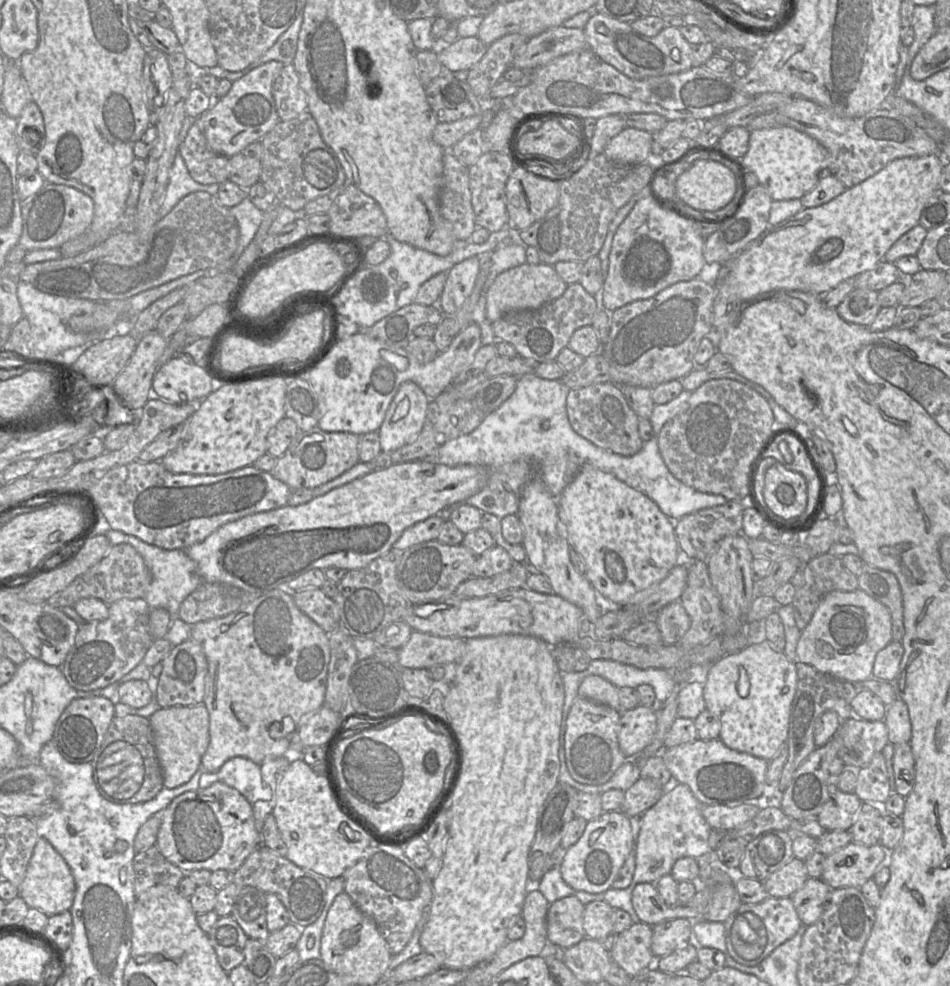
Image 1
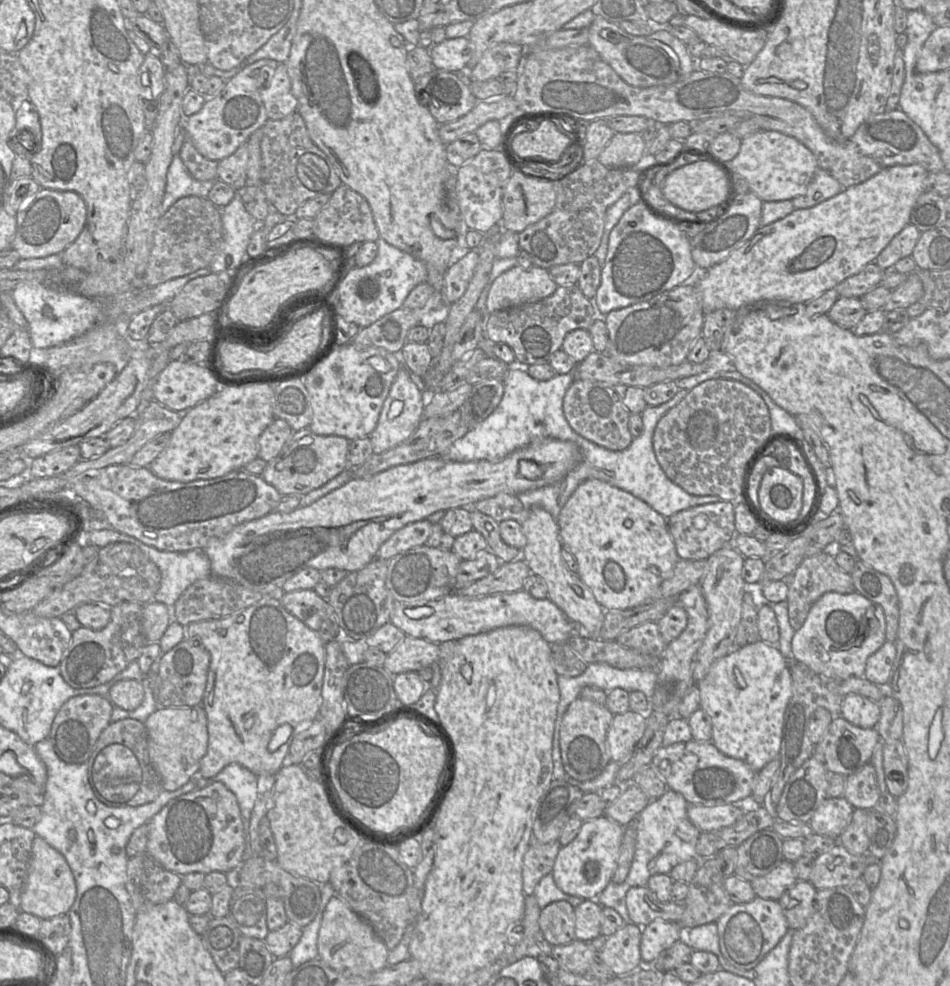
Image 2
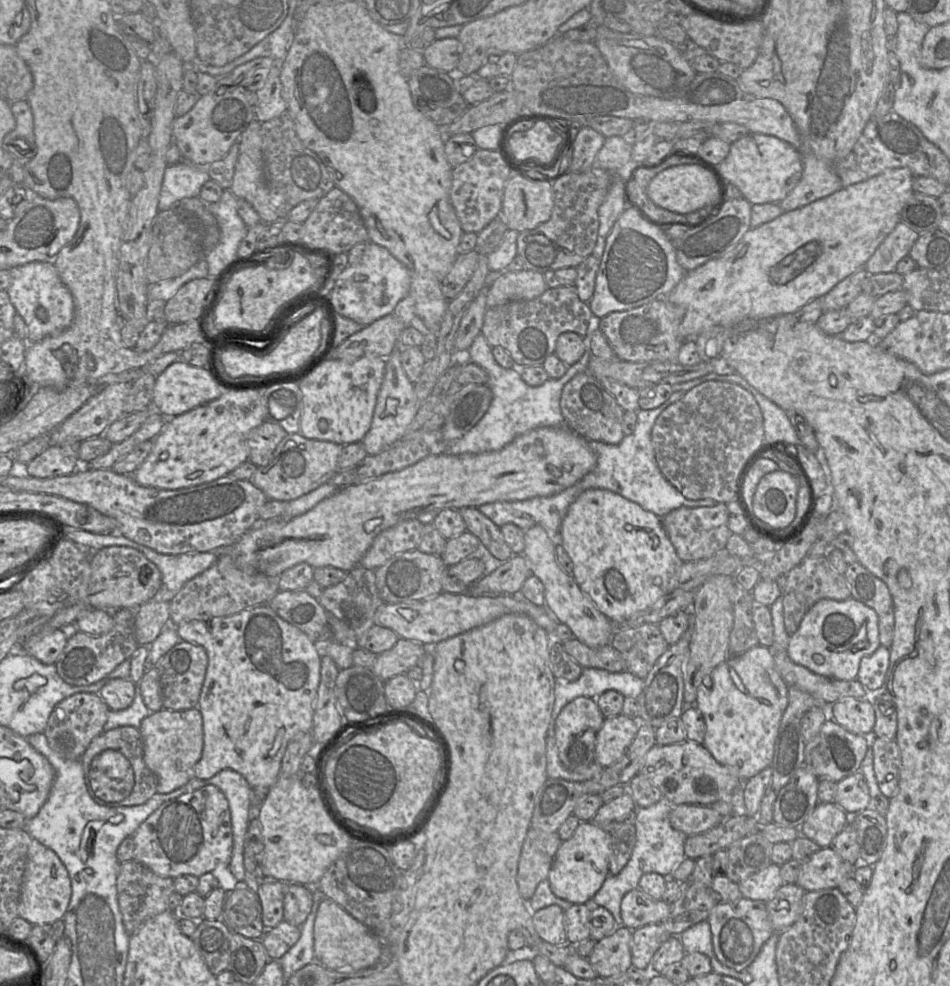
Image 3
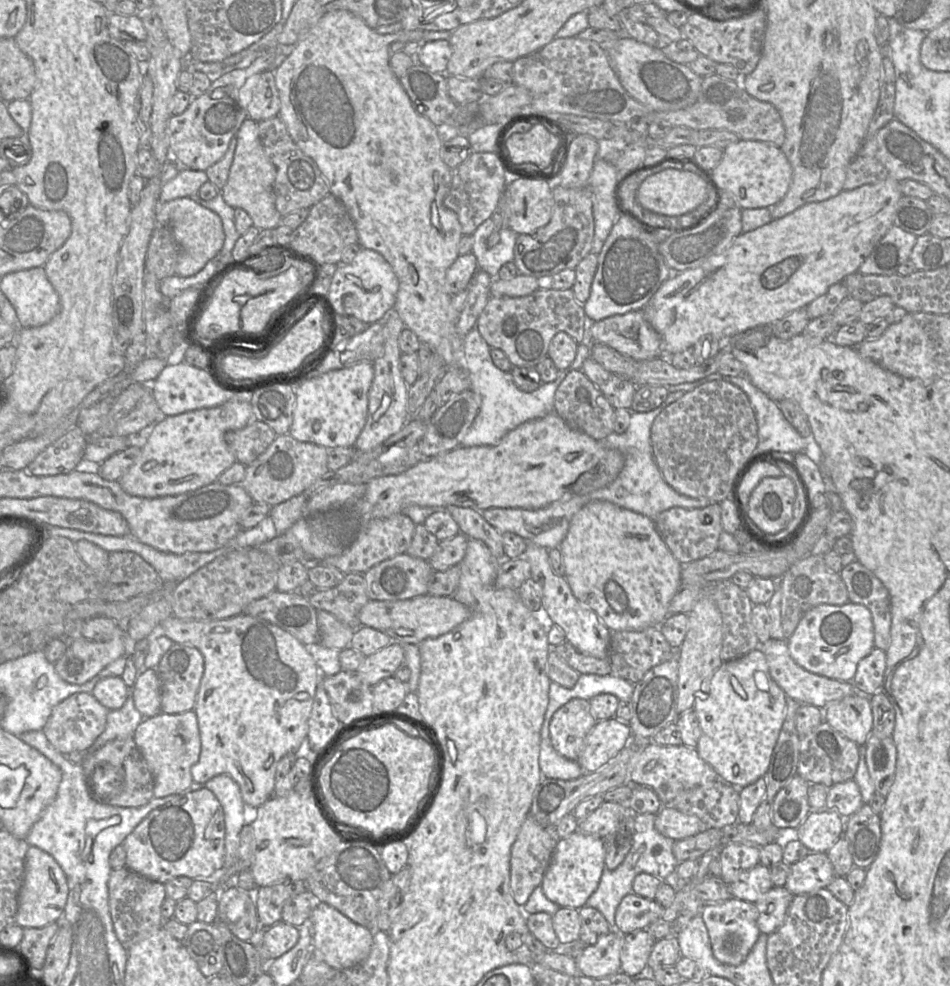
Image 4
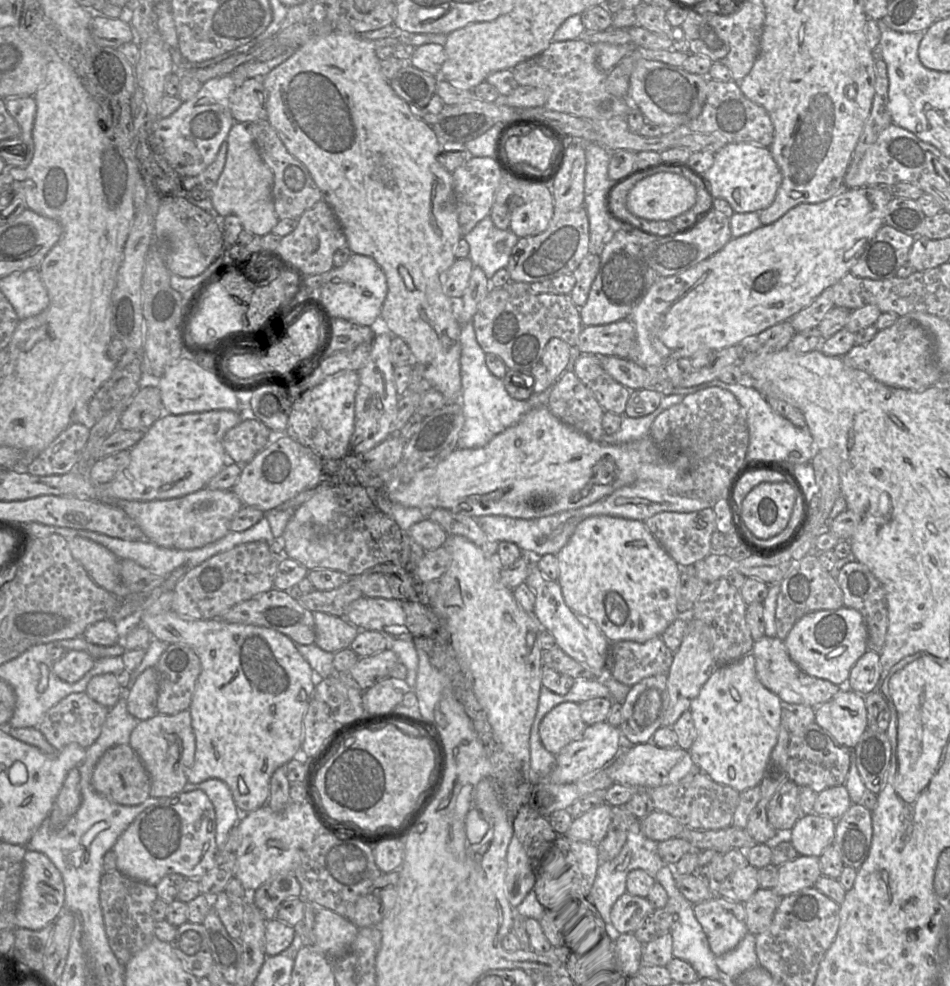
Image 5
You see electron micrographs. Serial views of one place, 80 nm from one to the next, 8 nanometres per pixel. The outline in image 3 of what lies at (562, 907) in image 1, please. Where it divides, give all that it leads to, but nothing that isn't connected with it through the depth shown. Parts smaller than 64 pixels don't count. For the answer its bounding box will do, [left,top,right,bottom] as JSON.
[532,905,567,945]

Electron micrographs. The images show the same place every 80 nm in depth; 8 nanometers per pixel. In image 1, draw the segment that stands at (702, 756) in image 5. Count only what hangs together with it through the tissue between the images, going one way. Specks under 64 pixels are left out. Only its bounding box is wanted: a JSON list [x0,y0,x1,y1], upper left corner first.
[703,640,797,761]

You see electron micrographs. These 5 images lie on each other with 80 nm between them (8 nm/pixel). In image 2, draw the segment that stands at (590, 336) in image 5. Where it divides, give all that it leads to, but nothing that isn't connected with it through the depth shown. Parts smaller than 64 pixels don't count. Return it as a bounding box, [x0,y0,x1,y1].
[600,284,705,367]

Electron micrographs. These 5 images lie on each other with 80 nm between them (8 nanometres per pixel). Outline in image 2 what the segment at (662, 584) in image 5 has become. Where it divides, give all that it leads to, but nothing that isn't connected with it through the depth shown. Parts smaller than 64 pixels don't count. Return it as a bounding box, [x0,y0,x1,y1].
[557,479,679,610]

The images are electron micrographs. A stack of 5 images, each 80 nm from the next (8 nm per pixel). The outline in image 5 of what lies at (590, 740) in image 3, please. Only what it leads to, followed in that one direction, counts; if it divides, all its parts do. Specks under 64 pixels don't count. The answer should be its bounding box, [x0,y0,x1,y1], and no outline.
[539,702,586,755]

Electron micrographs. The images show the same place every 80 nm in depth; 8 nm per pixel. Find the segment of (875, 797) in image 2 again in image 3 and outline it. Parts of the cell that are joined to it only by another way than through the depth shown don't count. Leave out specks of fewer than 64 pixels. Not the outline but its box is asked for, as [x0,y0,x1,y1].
[834,772,870,816]

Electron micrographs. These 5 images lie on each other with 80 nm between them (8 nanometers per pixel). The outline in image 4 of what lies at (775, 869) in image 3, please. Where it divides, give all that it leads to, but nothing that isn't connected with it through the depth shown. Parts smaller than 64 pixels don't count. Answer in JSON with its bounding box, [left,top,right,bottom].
[729,864,773,903]

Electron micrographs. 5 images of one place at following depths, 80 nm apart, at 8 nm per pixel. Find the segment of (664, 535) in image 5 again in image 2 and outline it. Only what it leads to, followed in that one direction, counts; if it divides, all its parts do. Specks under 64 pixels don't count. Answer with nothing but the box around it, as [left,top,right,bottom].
[667,501,736,560]

